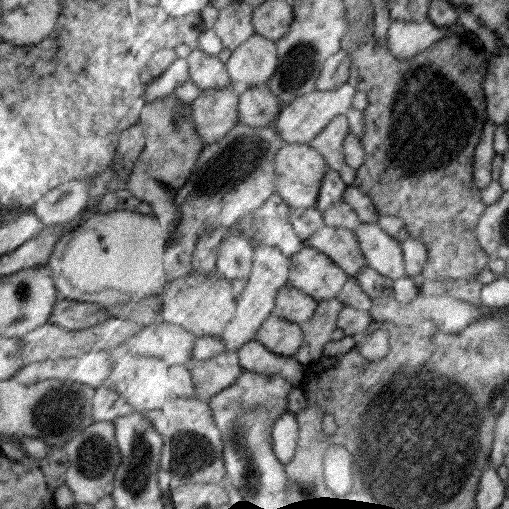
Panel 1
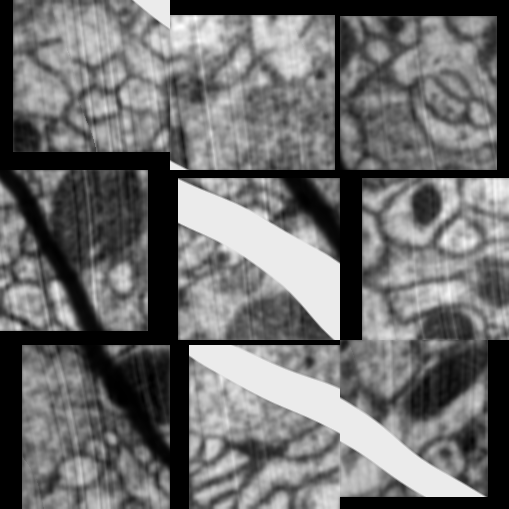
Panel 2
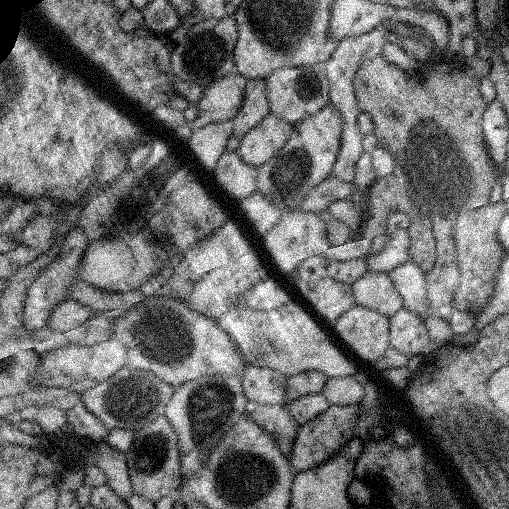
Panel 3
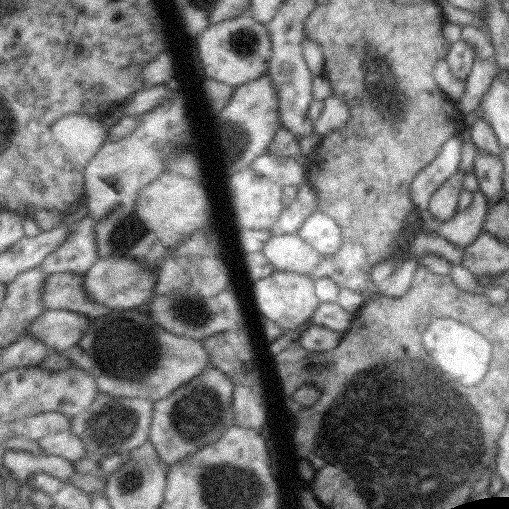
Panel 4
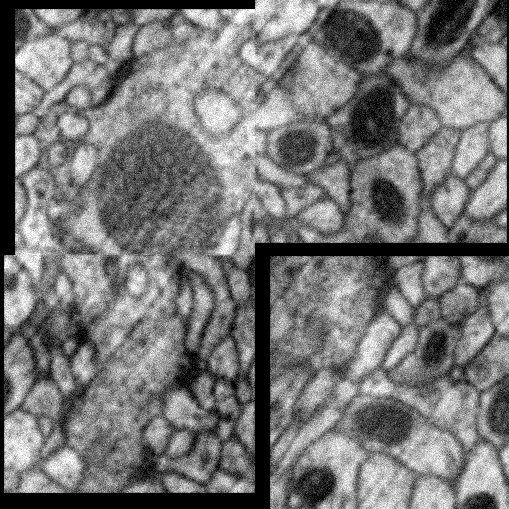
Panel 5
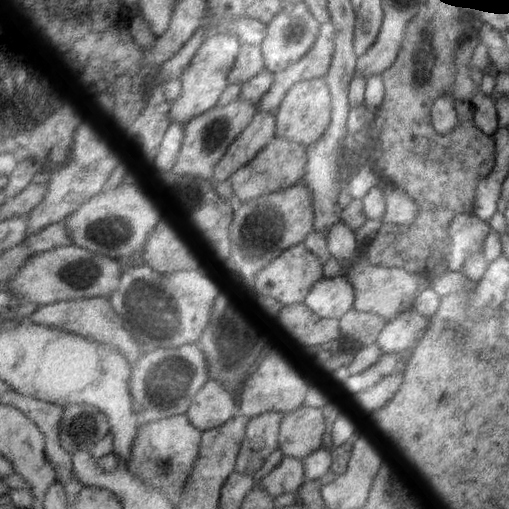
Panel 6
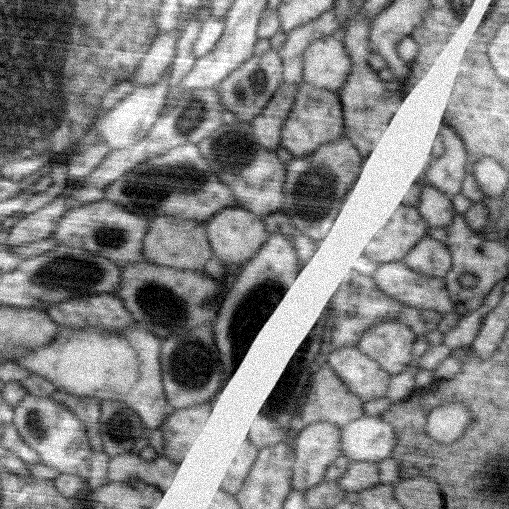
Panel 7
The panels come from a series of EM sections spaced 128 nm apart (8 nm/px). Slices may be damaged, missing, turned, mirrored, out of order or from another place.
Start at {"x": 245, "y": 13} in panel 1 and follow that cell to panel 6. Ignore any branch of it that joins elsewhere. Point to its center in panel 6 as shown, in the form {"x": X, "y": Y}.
{"x": 261, "y": 132}

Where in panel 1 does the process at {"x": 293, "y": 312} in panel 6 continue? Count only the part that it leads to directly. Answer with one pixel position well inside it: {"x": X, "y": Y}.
{"x": 342, "y": 245}

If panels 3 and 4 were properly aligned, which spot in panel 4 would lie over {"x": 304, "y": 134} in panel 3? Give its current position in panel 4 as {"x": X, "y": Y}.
{"x": 246, "y": 91}

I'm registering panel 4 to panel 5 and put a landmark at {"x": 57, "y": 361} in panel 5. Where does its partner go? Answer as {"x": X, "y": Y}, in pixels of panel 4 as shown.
{"x": 299, "y": 115}

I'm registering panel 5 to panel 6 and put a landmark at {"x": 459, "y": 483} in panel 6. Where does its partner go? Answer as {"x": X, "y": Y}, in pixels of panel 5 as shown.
{"x": 224, "y": 135}

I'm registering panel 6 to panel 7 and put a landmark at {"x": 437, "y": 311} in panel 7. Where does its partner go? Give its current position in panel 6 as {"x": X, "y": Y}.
{"x": 335, "y": 346}

